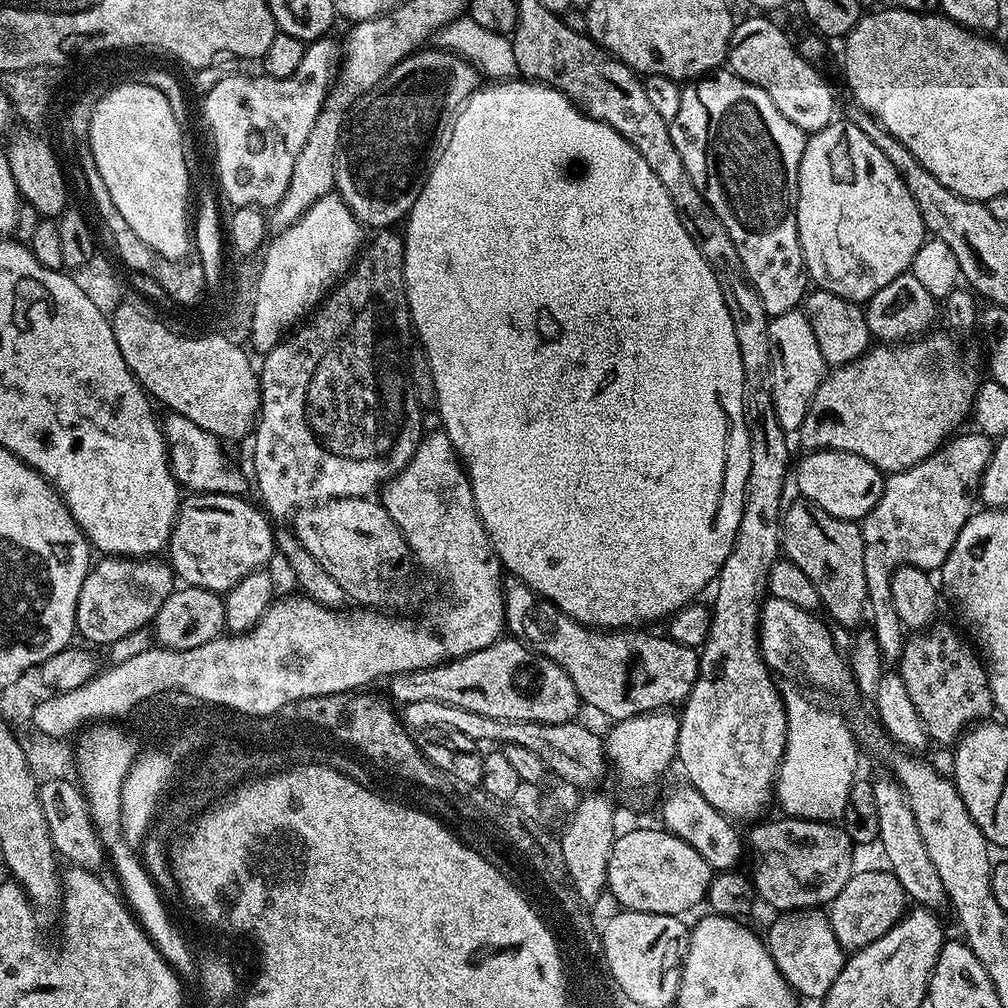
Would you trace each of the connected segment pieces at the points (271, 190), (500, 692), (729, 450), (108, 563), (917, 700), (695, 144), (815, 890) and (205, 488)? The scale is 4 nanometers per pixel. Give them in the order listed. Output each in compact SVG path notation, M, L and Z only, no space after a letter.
M332 38L314 40L305 47L302 62L290 78L228 75L217 79L213 89L202 96L204 120L216 147L219 191L222 196L224 191L229 205L270 210L282 202L282 194L290 186L294 158L302 151L314 127L314 118L322 110L341 55L341 45Z
M501 638L482 650L474 650L465 656L457 656L455 660L436 664L432 668L423 668L413 672L397 672L387 677L387 695L397 705L410 702L446 702L450 706L458 706L462 710L474 710L474 714L482 714L495 720L517 720L518 722L538 722L539 724L570 724L577 719L582 709L582 701L578 690L574 690L574 682L570 682L570 674L562 670L550 658L540 656L527 648L515 638Z
M513 78L513 79L511 79L511 80L505 80L505 81L503 81L503 82L492 82L492 83L489 83L489 84L488 84L488 85L487 85L487 86L488 86L488 87L489 87L489 88L484 88L484 87L485 87L485 86L480 86L480 87L477 87L477 90L476 90L476 92L475 92L475 93L474 93L474 94L473 94L473 96L472 96L472 97L470 97L470 98L469 98L469 99L468 99L468 103L467 103L467 104L465 104L465 105L464 105L464 107L463 107L463 108L461 108L461 109L460 109L460 111L459 111L459 112L457 112L457 113L456 113L456 119L455 119L455 120L453 120L453 121L452 121L452 127L451 127L451 129L450 129L450 131L449 131L449 133L448 133L448 135L447 135L447 137L446 137L446 143L445 143L445 145L444 145L444 147L443 147L443 148L441 148L441 149L440 149L440 151L439 151L439 153L438 153L438 155L437 155L437 157L436 157L436 163L435 163L435 164L433 164L433 165L432 165L432 168L431 168L431 170L429 170L429 172L428 172L428 177L427 177L427 178L426 178L426 182L425 182L425 183L424 183L424 185L423 185L423 186L422 186L422 190L421 190L421 191L420 191L420 193L419 193L419 194L418 194L418 198L417 198L417 199L416 199L416 201L415 201L415 202L414 202L414 206L413 206L413 207L412 207L412 208L411 208L411 210L409 210L409 211L408 211L408 215L407 215L407 217L406 217L406 225L407 225L407 224L408 224L408 229L406 229L406 230L405 230L405 229L403 229L403 232L402 232L402 235L403 235L403 237L404 237L404 285L405 285L405 286L406 286L406 298L407 298L407 299L408 299L408 312L409 312L409 313L410 313L410 314L411 314L411 316L412 316L412 327L413 327L413 329L414 329L414 332L415 332L415 335L416 335L416 336L417 336L417 337L418 337L418 344L419 344L419 347L421 347L421 348L423 348L423 350L424 350L424 353L425 353L425 354L426 354L426 358L427 358L427 359L428 359L428 361L429 361L429 362L430 362L430 370L434 370L434 386L435 386L435 387L436 387L436 408L437 408L437 409L438 409L438 413L439 413L439 412L440 412L440 420L441 420L441 422L442 422L442 423L444 423L444 424L441 424L441 425L442 425L442 431L444 431L444 433L446 433L446 434L447 434L447 436L448 436L448 437L449 437L449 438L450 438L450 442L451 442L451 443L452 443L452 445L454 445L454 446L455 446L455 447L456 447L456 454L457 454L457 456L459 456L459 457L460 457L460 459L461 459L461 461L462 461L462 463L463 463L463 466L464 466L464 470L465 470L465 472L467 472L467 473L468 473L468 481L469 481L469 482L470 482L470 486L471 486L471 487L472 487L472 493L473 493L473 494L474 494L474 502L475 502L475 503L476 503L476 509L477 509L477 510L478 510L478 514L479 514L479 515L480 515L480 521L481 521L481 522L482 522L482 526L483 526L483 527L484 527L484 529L485 529L485 530L486 530L486 534L487 534L487 535L488 535L488 537L489 537L489 538L490 538L490 542L491 542L491 543L492 543L492 549L494 549L494 550L495 550L495 551L496 551L496 557L498 557L498 559L500 559L500 563L501 563L501 565L503 565L503 567L504 567L504 568L505 568L505 569L507 569L507 571L508 571L508 572L509 572L509 573L511 573L511 575L513 575L513 576L517 576L517 577L518 577L518 579L520 579L520 583L521 583L521 584L525 584L525 585L526 585L526 586L530 586L530 587L531 587L531 588L533 588L533 590L534 590L534 591L536 591L536 593L537 593L537 594L538 594L538 595L540 595L540 596L545 596L545 598L546 598L546 599L547 599L547 600L552 600L552 601L554 601L554 602L555 602L555 604L557 604L557 605L558 605L558 607L560 607L560 608L561 608L561 610L563 610L563 612L564 612L564 613L566 613L566 614L567 614L567 615L568 615L568 616L569 616L569 617L570 617L570 618L574 618L574 619L575 619L575 620L577 620L577 622L579 622L579 624L584 624L584 625L585 625L585 626L587 626L587 628L598 628L598 629L601 629L601 630L636 630L636 629L639 629L639 628L640 628L640 627L641 627L641 626L648 626L648 623L650 623L650 622L651 622L651 620L660 620L660 619L662 619L662 620L661 620L661 621L663 621L663 620L664 620L664 619L665 619L665 618L668 618L668 617L671 617L671 615L672 615L672 613L673 613L673 612L676 612L676 611L677 611L677 610L679 610L679 609L680 609L680 608L683 608L683 607L684 607L684 605L685 605L685 604L691 604L691 603L693 603L693 601L695 601L695 600L696 600L696 599L697 599L697 597L699 597L699 596L696 596L696 595L698 595L698 594L699 594L699 592L700 592L700 591L702 591L702 590L703 590L703 588L704 588L704 587L706 587L706 586L707 586L707 584L708 584L708 587L709 587L709 585L711 585L711 584L712 584L712 583L713 583L713 581L715 581L715 579L716 579L716 577L717 577L717 576L719 576L719 574L720 574L720 567L721 567L721 566L722 566L722 565L723 565L723 564L724 564L724 558L725 558L725 556L728 556L728 555L729 555L729 554L730 554L730 550L731 550L731 549L732 549L732 543L731 543L731 542L729 542L729 540L728 540L728 528L732 528L732 529L733 529L733 530L734 530L734 531L737 531L737 530L738 530L738 526L739 526L739 525L740 525L740 510L741 510L741 507L742 507L742 494L743 494L743 492L744 492L744 491L745 491L745 490L746 490L746 482L747 482L747 481L748 481L748 463L749 463L749 462L750 462L750 438L749 438L749 437L748 437L748 427L747 427L747 426L746 426L746 422L745 422L745 421L744 421L744 379L743 379L743 378L742 378L742 358L741 358L741 357L740 357L740 355L739 355L739 354L738 354L738 342L737 342L737 341L736 341L736 340L735 340L735 338L734 338L734 322L730 322L730 310L726 310L726 302L722 302L722 290L721 290L721 289L720 289L720 287L719 287L719 286L718 286L718 278L714 278L714 270L710 270L710 266L709 266L709 265L708 265L708 263L707 263L707 262L706 262L706 258L702 258L702 254L701 254L701 253L700 253L700 251L699 251L699 250L698 250L698 246L694 246L694 241L692 241L692 240L691 240L691 238L690 238L690 234L686 234L686 226L682 226L682 218L678 218L678 210L674 210L674 202L670 202L670 194L666 194L666 189L664 189L664 187L663 187L663 186L662 186L662 182L658 182L658 177L657 177L657 176L655 176L655 174L654 174L654 170L650 170L650 166L646 166L646 158L642 158L642 154L638 154L638 150L634 150L634 146L630 146L630 142L626 142L626 138L622 138L622 134L618 134L618 130L614 130L614 129L613 129L613 128L612 128L612 127L611 127L611 126L610 126L610 125L609 125L609 124L603 124L603 123L602 123L602 122L598 122L598 121L597 121L597 120L596 120L596 119L595 119L595 118L594 118L594 117L592 117L592 116L588 116L588 115L587 115L587 114L586 114L586 113L585 113L585 112L582 112L582 111L580 111L580 109L579 109L579 107L577 107L577 105L575 105L575 104L573 104L573 103L572 103L572 101L570 101L570 100L568 100L568 99L567 99L567 98L566 98L566 97L564 97L564 95L562 95L562 94L561 94L561 93L560 93L560 92L559 92L559 91L558 91L558 89L557 89L557 88L550 88L550 87L548 87L548 85L546 85L546 84L537 84L537 83L535 83L535 82L533 82L533 81L531 81L531 80L526 80L526 79L523 79L523 78Z
M109 555L97 559L89 567L82 582L82 590L78 590L76 632L79 639L81 636L82 639L89 640L84 641L89 645L107 646L131 631L151 625L162 602L166 602L166 598L174 590L174 573L171 567L161 560Z
M936 627L905 639L898 671L902 682L906 682L910 702L914 702L914 710L928 731L929 741L952 746L967 729L977 722L987 721L991 717L988 715L993 715L994 705L988 685L988 669L977 649L954 629Z
M717 70L693 79L681 87L680 93L682 94L682 107L678 109L676 117L670 121L668 129L670 138L674 142L674 150L678 150L682 162L686 166L686 174L690 174L694 186L698 186L698 190L706 198L706 202L710 202L714 214L718 214L718 218L722 218L722 222L726 226L726 234L730 234L734 247L738 250L738 258L742 258L742 266L746 266L748 281L752 283L752 289L758 294L758 298L762 298L762 306L768 311L769 317L781 316L799 309L806 296L806 287L804 288L806 269L796 225L796 187L798 186L798 170L804 153L806 133L798 126L794 126L794 122L790 122L790 118L783 116L782 110L778 110L778 106L774 106L770 94L766 94L766 90L738 78L731 70Z
M783 819L769 824L753 823L749 827L752 829L746 832L746 848L749 853L752 851L750 879L755 895L759 899L761 896L770 907L780 908L776 910L781 913L819 909L831 904L854 871L852 839L844 833L843 827L832 822Z
M168 414L165 417L162 427L168 445L168 465L172 467L172 477L181 489L192 494L225 492L228 496L239 496L247 493L247 488L250 488L249 481L247 484L243 474L234 465L228 464L227 458L224 457L225 445L220 437L202 430L202 426L194 426L194 422L190 422L190 418L185 416Z

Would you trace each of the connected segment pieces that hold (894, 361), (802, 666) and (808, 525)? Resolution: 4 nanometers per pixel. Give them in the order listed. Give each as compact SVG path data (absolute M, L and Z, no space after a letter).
M936 331L907 342L877 343L854 362L833 367L808 403L806 418L798 429L801 449L829 448L858 454L885 474L913 468L929 459L959 429L956 427L969 419L978 387L976 372L968 368L963 350L956 345L959 343L947 331Z
M774 596L767 597L760 610L760 653L769 671L802 680L822 690L844 693L853 683L845 655L840 654L829 630L811 612Z
M803 498L787 505L782 516L782 552L786 559L798 566L818 590L823 611L828 611L844 628L856 630L866 616L868 587L864 565L864 533L855 520L834 518L822 506Z

